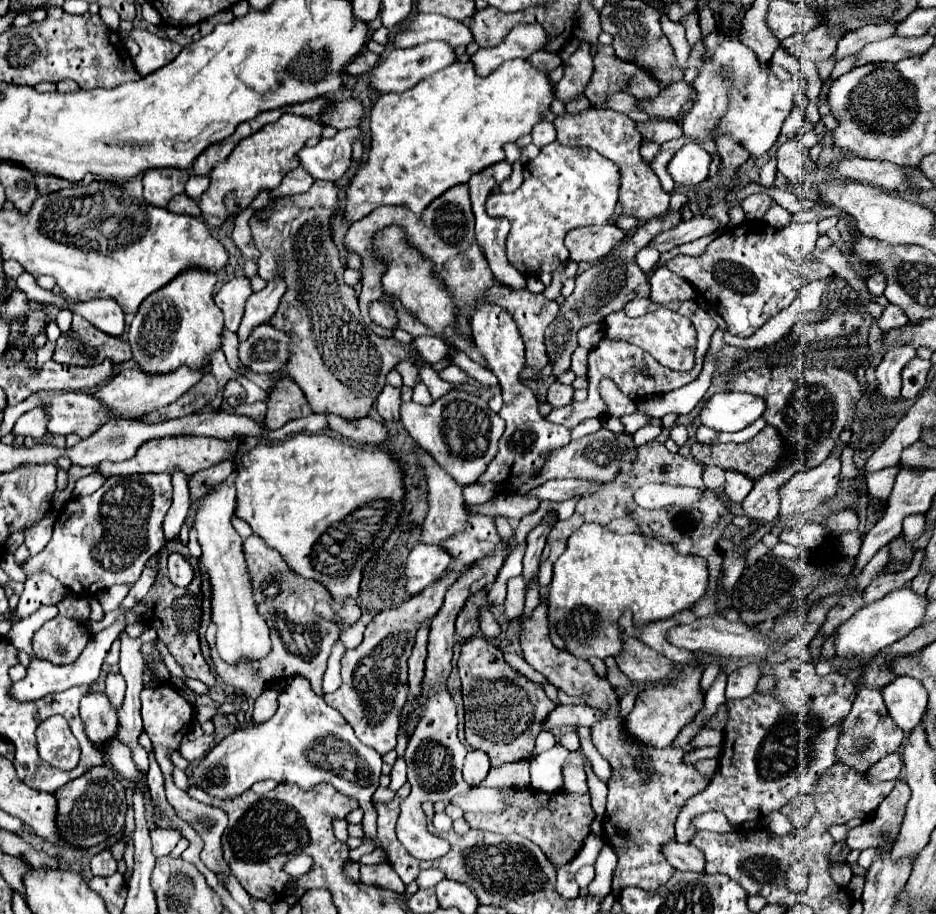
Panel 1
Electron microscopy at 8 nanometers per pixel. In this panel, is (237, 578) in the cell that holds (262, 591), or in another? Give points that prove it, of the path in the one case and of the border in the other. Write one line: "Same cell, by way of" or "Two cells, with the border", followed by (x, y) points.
Two cells, with the border (271, 645), (270, 627), (268, 627), (263, 617), (257, 612), (255, 606), (252, 584), (247, 574), (243, 554), (243, 539)

